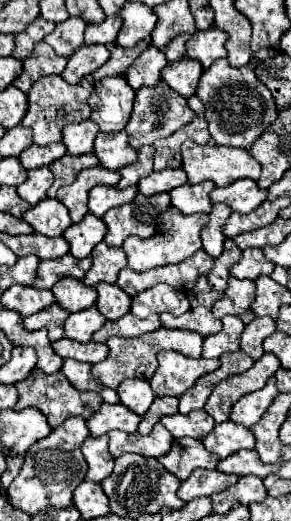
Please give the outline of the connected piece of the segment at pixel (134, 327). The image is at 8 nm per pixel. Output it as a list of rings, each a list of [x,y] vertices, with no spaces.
[[[126,314],[122,318],[118,318],[116,322],[108,320],[100,330],[96,330],[94,334],[94,342],[106,342],[112,336],[122,336],[122,338],[132,338],[132,336],[142,336],[146,332],[154,332],[162,328],[162,322],[158,318],[158,314],[152,314],[144,320],[136,318],[134,314]]]

